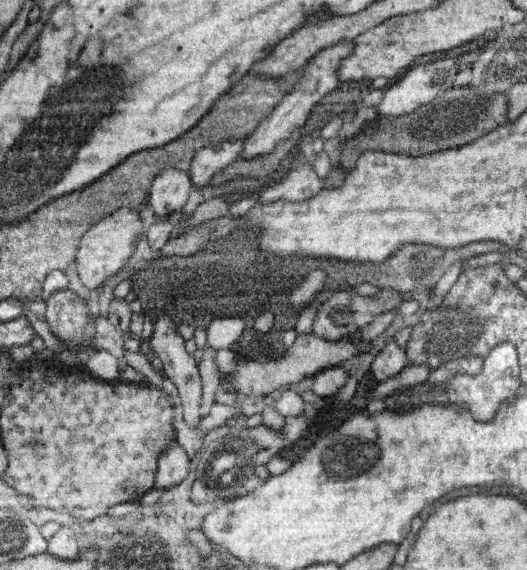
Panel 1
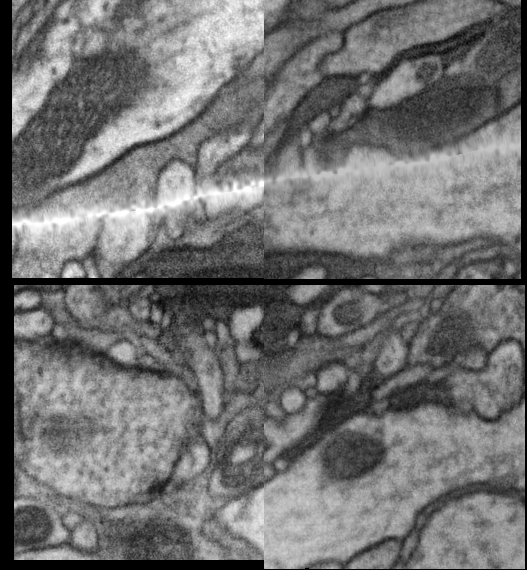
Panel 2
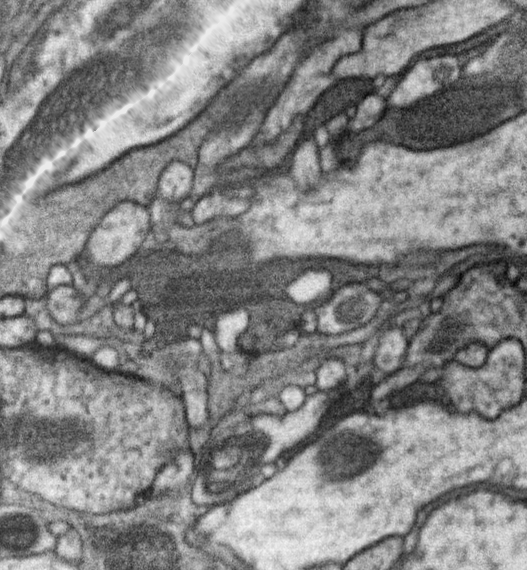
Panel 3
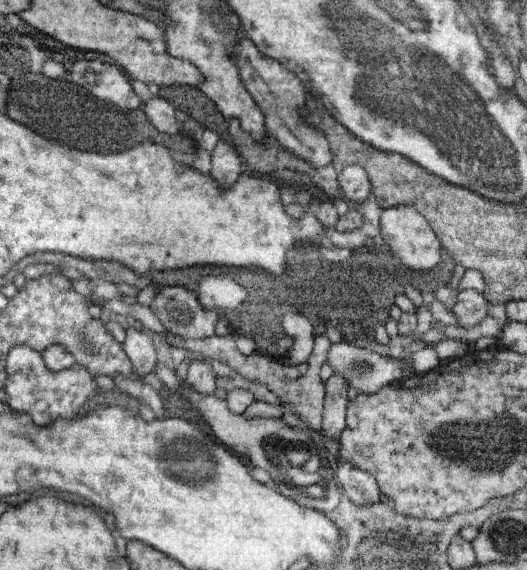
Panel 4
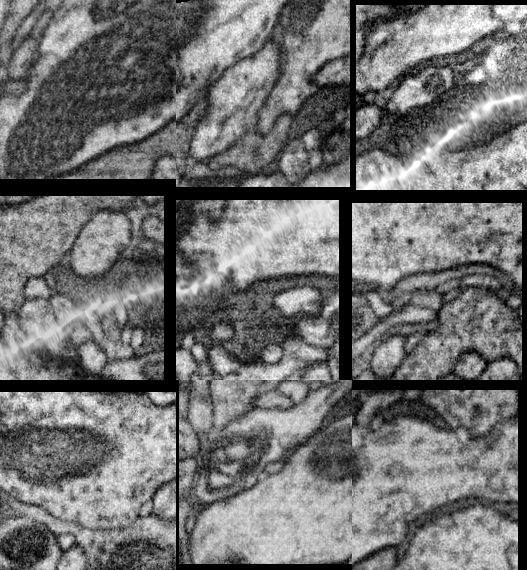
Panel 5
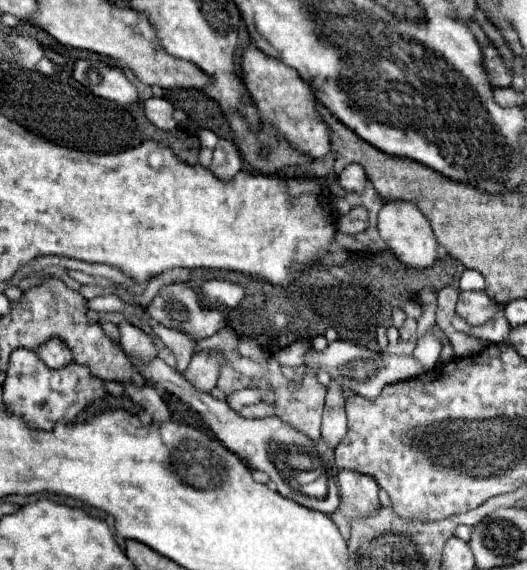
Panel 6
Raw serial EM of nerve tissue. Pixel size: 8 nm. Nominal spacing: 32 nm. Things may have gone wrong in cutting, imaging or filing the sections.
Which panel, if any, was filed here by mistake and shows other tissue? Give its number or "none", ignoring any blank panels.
none

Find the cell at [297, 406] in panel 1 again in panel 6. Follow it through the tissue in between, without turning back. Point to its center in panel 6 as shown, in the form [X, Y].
[253, 397]

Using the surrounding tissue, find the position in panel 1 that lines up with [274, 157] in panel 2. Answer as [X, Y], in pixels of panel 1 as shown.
[286, 161]

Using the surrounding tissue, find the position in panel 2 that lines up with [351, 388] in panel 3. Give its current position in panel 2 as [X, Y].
[351, 390]

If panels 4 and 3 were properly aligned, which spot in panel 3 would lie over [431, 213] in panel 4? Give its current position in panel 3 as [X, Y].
[99, 208]

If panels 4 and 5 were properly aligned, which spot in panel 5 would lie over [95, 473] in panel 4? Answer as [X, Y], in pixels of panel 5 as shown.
[427, 480]

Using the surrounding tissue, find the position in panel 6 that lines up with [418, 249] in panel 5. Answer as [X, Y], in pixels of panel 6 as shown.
[108, 239]

